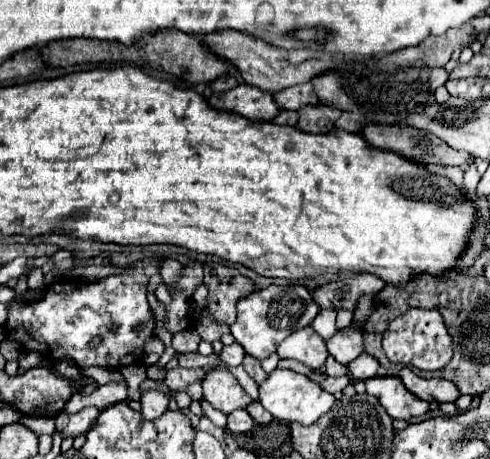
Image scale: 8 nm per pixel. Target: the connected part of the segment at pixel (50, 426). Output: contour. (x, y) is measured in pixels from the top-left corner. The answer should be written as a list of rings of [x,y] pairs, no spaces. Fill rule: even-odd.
[[[23,417],[17,423],[25,425],[27,429],[31,429],[37,435],[43,435],[43,433],[51,435],[51,433],[55,433],[55,421],[53,419],[45,419],[45,417]]]

